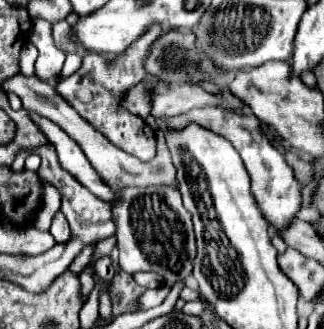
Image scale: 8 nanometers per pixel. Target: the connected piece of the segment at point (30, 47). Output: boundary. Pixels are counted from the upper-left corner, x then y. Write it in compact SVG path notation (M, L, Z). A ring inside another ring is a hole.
M26 44L20 52L20 74L34 74L34 62L38 58L38 52L34 44Z

